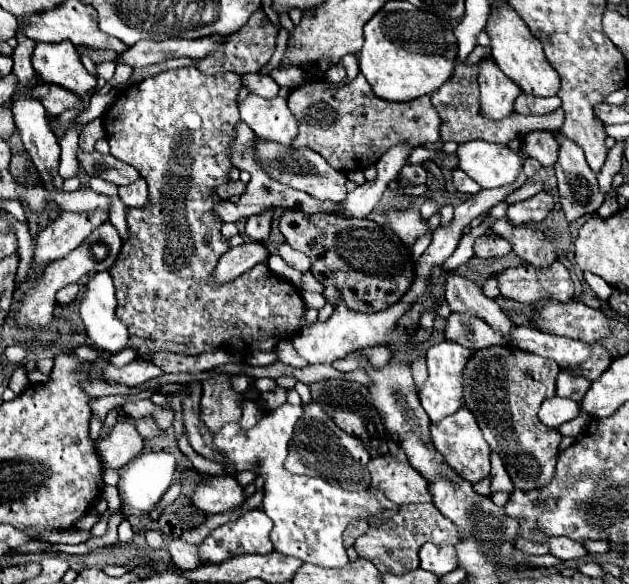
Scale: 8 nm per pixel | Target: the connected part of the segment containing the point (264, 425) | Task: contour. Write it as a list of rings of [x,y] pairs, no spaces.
[[[285,403],[279,409],[263,415],[263,419],[249,431],[243,431],[239,423],[225,425],[219,433],[213,435],[213,443],[227,455],[227,459],[235,465],[237,471],[251,469],[263,475],[263,511],[273,521],[271,543],[275,551],[321,567],[345,567],[349,563],[341,539],[345,527],[357,519],[381,525],[389,517],[385,515],[385,507],[369,491],[345,491],[341,487],[329,485],[323,479],[293,475],[283,467],[283,459],[287,457],[287,445],[301,413],[301,405]]]

